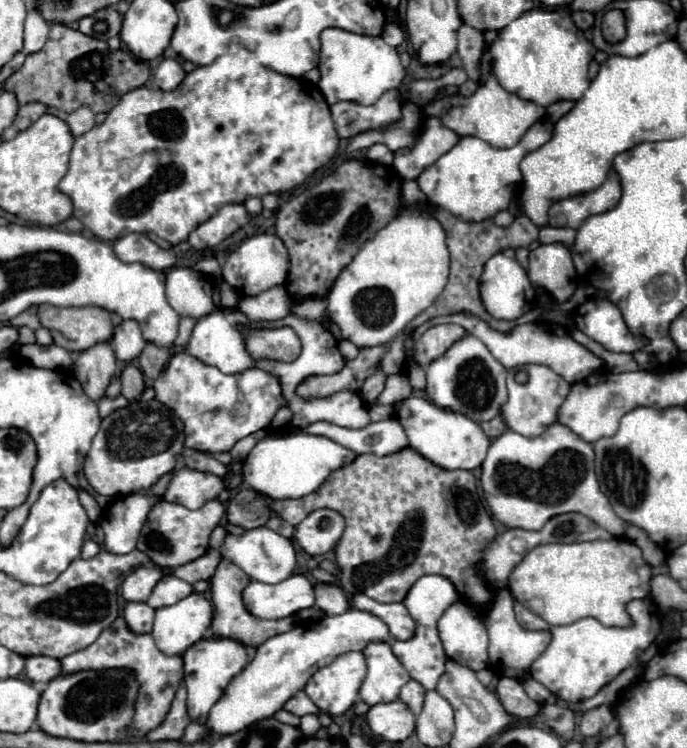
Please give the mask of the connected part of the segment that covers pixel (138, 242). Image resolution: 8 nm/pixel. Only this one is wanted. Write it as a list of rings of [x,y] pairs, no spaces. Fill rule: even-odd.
[[[125,234],[113,242],[113,252],[121,262],[141,262],[153,270],[175,266],[175,252],[163,250],[145,234]]]

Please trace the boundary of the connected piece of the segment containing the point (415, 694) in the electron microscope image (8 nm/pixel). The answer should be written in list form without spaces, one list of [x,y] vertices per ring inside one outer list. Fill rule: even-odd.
[[[409,680],[403,688],[401,688],[401,694],[399,698],[409,706],[409,710],[413,710],[413,714],[417,716],[421,712],[421,706],[423,706],[423,700],[425,700],[425,688],[415,682],[415,680]]]

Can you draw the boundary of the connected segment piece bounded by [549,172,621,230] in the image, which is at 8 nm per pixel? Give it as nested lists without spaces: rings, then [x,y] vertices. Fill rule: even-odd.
[[[609,172],[607,180],[593,192],[559,200],[549,210],[549,226],[579,228],[581,222],[593,214],[601,214],[617,206],[621,198],[621,182],[615,172]]]

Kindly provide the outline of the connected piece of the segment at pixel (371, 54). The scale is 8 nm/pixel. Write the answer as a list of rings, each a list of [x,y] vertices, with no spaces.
[[[325,28],[321,32],[321,58],[319,58],[319,90],[327,104],[341,100],[357,104],[375,104],[383,92],[399,88],[405,78],[399,54],[393,46],[385,44],[381,36],[361,36],[341,28]]]

